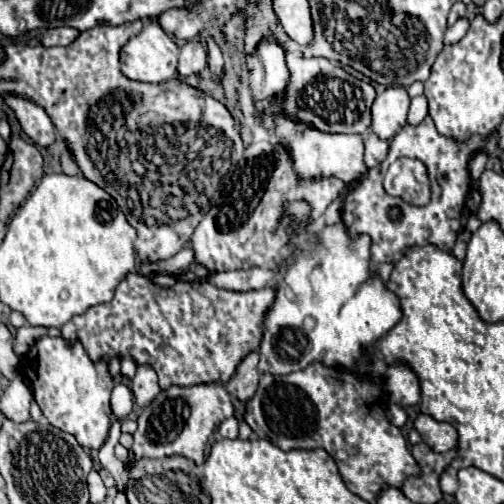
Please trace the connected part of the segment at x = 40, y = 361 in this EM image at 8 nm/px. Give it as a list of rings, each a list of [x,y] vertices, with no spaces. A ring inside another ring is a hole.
[[[43,336],[23,358],[21,372],[33,384],[35,402],[55,428],[73,434],[85,450],[99,450],[105,444],[111,426],[109,398],[113,390],[107,362],[91,362],[79,342],[69,348],[59,336]]]

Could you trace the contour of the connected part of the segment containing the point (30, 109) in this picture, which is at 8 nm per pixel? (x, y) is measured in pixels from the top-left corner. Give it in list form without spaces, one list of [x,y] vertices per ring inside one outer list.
[[[5,94],[5,104],[11,106],[11,110],[15,112],[23,132],[39,146],[51,146],[57,140],[55,128],[51,118],[47,116],[47,112],[35,104],[29,98],[17,96],[17,94]]]

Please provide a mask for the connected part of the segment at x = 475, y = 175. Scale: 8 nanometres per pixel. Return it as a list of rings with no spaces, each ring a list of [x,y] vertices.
[[[483,150],[474,153],[469,162],[469,172],[473,180],[479,180],[482,172],[485,170],[488,161],[488,154]]]

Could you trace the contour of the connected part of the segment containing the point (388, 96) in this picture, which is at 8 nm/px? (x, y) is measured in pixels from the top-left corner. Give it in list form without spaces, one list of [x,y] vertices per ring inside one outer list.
[[[389,86],[383,94],[375,98],[371,106],[371,112],[373,112],[371,130],[383,140],[393,138],[407,124],[409,104],[411,104],[411,98],[405,88]]]

